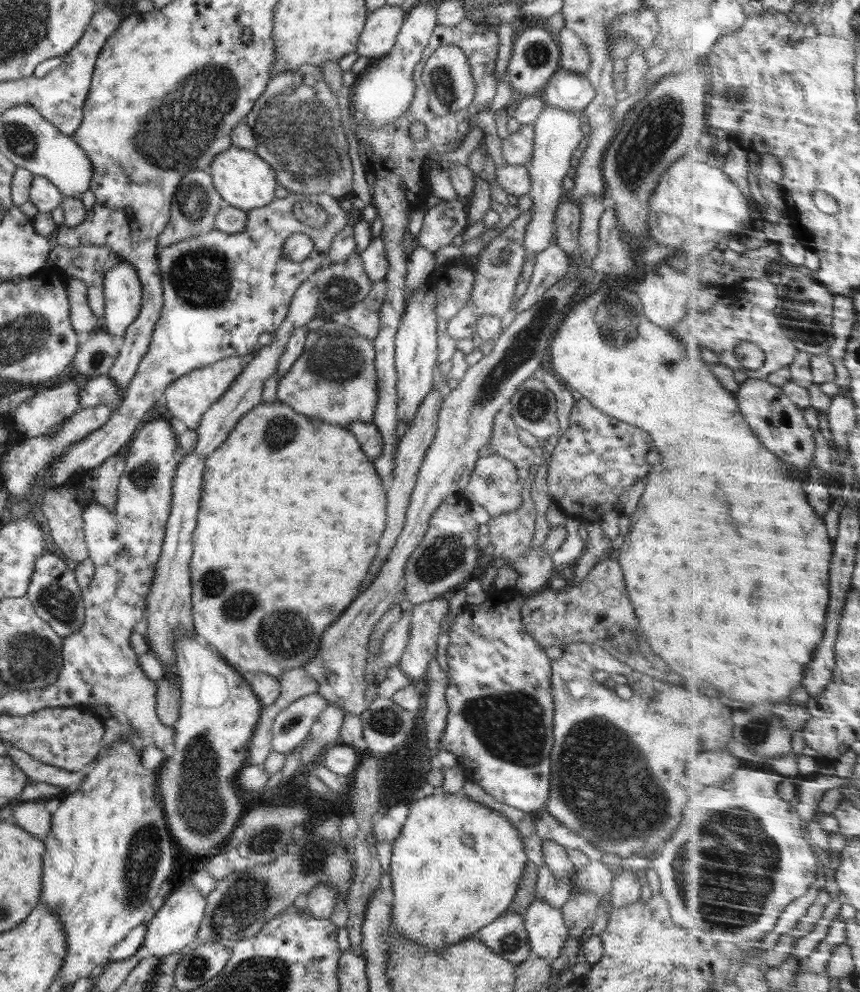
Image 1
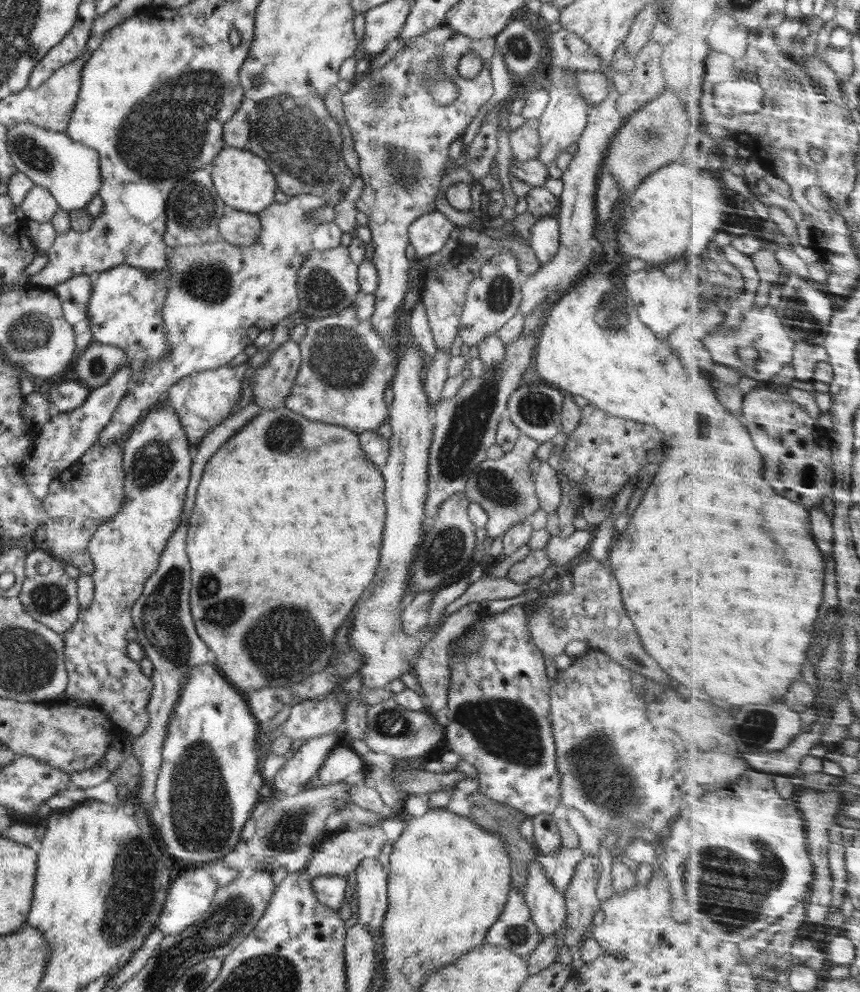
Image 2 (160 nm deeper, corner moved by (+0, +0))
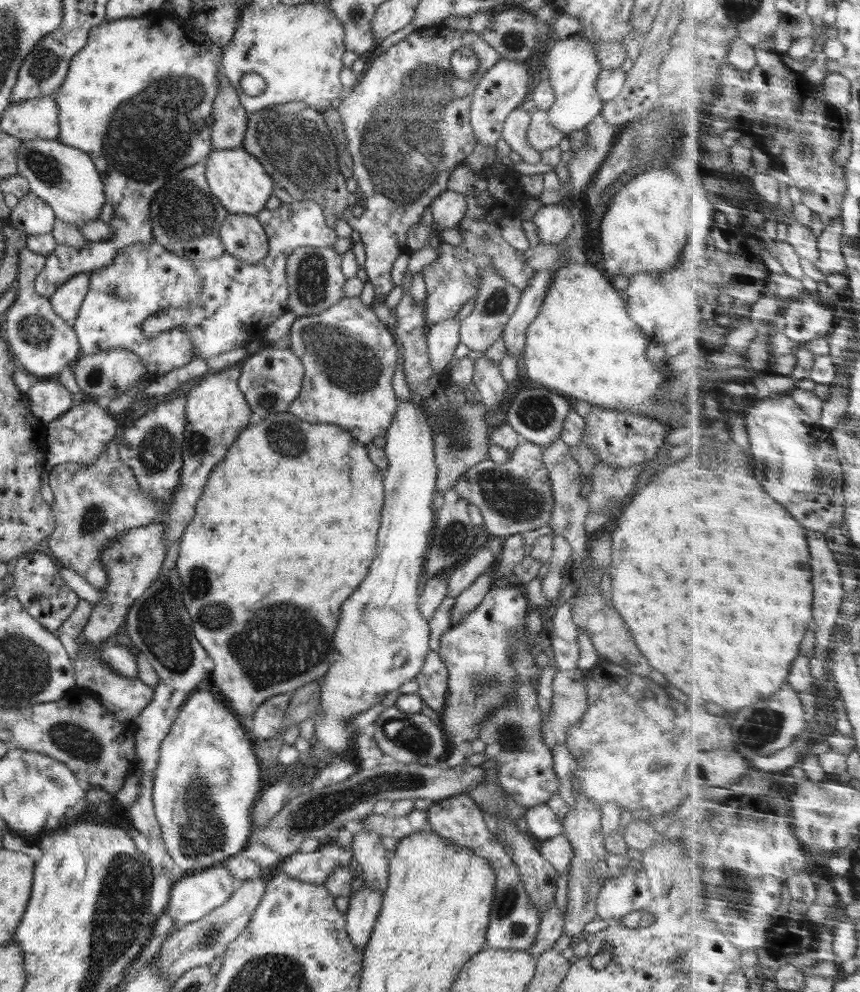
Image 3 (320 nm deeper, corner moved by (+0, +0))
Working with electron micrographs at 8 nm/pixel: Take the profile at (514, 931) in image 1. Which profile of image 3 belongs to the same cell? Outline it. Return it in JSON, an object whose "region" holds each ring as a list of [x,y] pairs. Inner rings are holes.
{"region":[[[469,793],[456,794],[434,801],[427,810],[428,824],[436,834],[451,840],[457,846],[467,846],[485,858],[496,873],[490,922],[486,933],[486,946],[500,950],[524,951],[530,948],[539,933],[540,912],[526,894],[518,867],[505,846],[494,833],[495,822],[473,801]]]}

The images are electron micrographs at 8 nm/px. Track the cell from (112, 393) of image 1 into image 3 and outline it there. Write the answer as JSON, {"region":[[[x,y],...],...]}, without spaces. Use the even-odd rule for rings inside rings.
{"region":[[[58,380],[38,381],[26,393],[29,409],[35,418],[46,425],[56,417],[62,416],[72,404],[72,393]]]}

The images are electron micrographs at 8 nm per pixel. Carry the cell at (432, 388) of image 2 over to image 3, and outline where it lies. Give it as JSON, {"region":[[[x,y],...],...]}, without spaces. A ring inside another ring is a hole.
{"region":[[[456,316],[428,327],[427,351],[429,352],[431,367],[437,373],[442,372],[455,357],[454,351],[461,343],[459,339],[460,321]]]}

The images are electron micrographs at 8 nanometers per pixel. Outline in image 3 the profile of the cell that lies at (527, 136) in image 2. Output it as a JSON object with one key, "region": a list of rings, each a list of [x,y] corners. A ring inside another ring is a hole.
{"region":[[[534,110],[527,130],[527,139],[539,153],[560,144],[564,134],[552,126],[548,111]]]}

